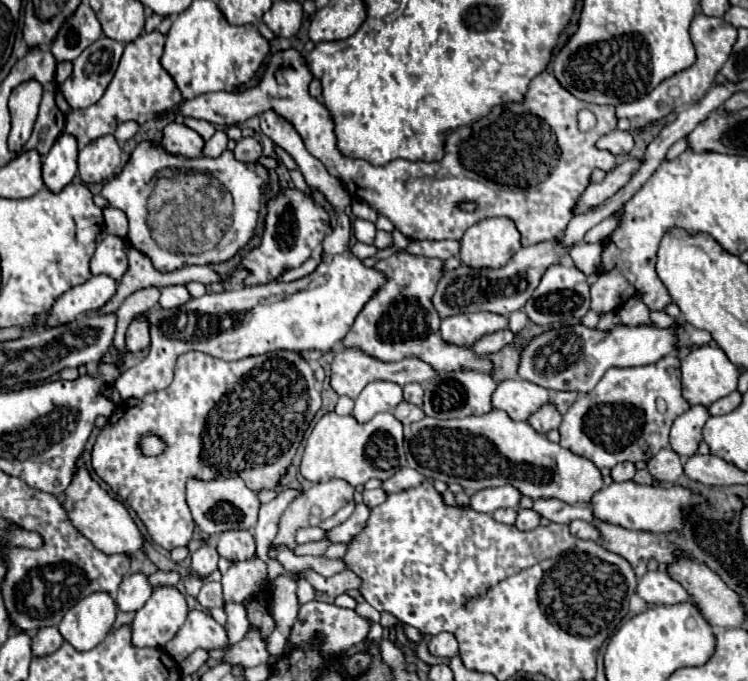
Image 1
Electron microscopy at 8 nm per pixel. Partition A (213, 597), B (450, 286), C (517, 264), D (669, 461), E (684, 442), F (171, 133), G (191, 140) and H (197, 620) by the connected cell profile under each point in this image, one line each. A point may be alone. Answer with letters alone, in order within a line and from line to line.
A
B C
D
E
F G
H

